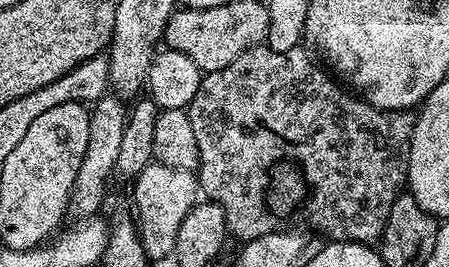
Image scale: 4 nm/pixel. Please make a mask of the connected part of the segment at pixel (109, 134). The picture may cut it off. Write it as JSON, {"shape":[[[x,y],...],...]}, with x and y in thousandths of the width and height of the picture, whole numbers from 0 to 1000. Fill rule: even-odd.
{"shape":[[[234,352],[205,393],[198,423],[198,468],[203,472],[200,498],[194,502],[194,577],[185,577],[185,610],[176,622],[176,652],[163,685],[163,723],[154,742],[160,790],[174,794],[174,813],[196,816],[218,805],[227,787],[225,760],[234,749],[234,685],[243,674],[243,655],[249,663],[261,637],[265,607],[265,547],[274,536],[274,487],[278,483],[278,453],[283,446],[283,390],[267,356]]]}

